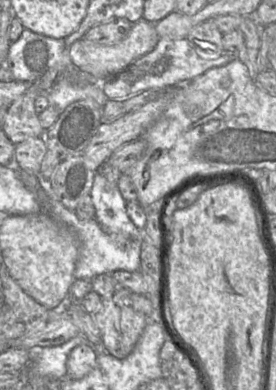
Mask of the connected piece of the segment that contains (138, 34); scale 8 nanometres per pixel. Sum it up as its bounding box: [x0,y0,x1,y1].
[69,18,160,82]

